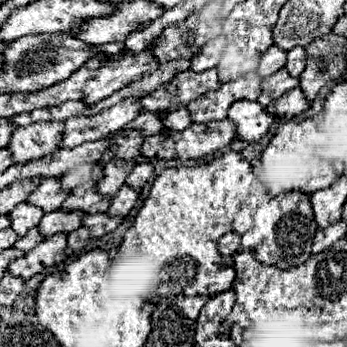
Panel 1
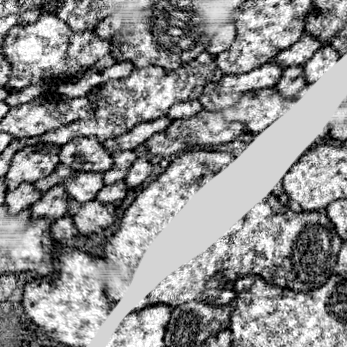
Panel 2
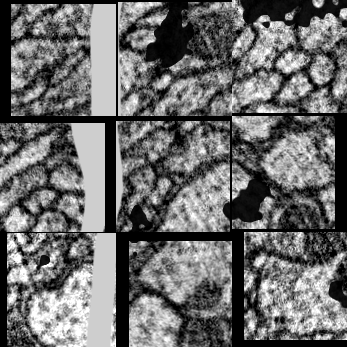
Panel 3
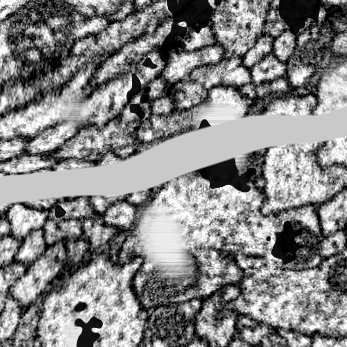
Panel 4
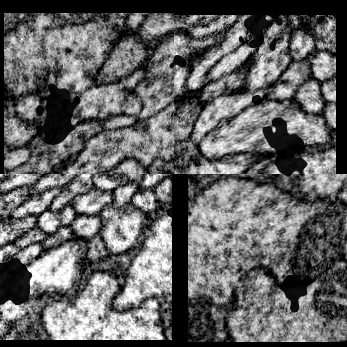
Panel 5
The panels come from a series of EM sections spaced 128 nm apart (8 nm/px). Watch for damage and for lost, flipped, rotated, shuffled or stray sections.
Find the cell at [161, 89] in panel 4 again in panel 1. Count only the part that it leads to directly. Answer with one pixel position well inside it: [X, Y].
[148, 122]

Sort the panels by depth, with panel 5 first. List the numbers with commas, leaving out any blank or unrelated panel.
5, 2, 3, 1, 4

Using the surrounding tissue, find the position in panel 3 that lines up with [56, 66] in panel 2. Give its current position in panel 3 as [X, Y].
[68, 77]

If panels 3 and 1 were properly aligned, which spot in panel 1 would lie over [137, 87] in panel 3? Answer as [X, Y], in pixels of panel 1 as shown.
[117, 90]

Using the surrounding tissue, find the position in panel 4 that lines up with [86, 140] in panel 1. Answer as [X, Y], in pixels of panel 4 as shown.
[89, 139]

